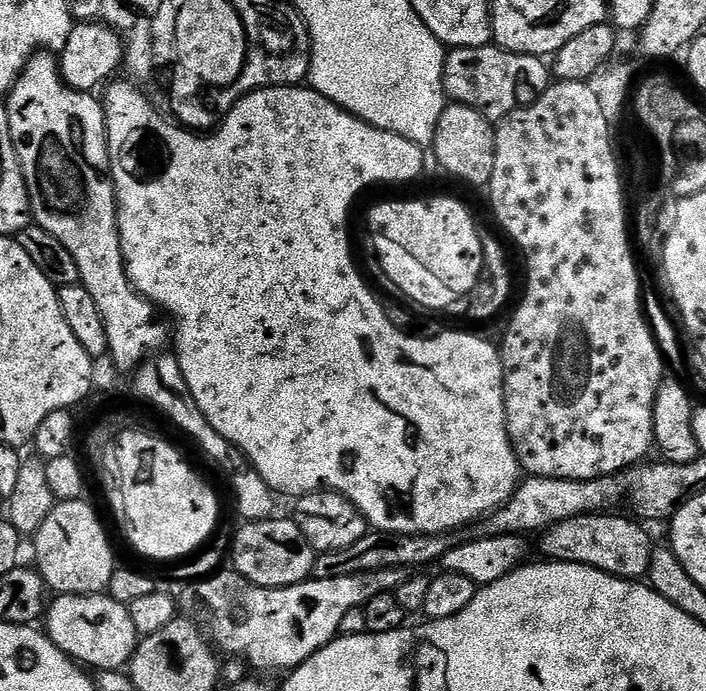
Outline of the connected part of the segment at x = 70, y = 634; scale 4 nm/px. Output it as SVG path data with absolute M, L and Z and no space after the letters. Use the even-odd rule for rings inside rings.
M64 594L51 601L46 612L47 635L66 655L81 665L89 664L95 670L120 670L132 659L138 643L136 627L129 609L121 601L104 594L73 598ZM80 636L84 640L80 640Z

